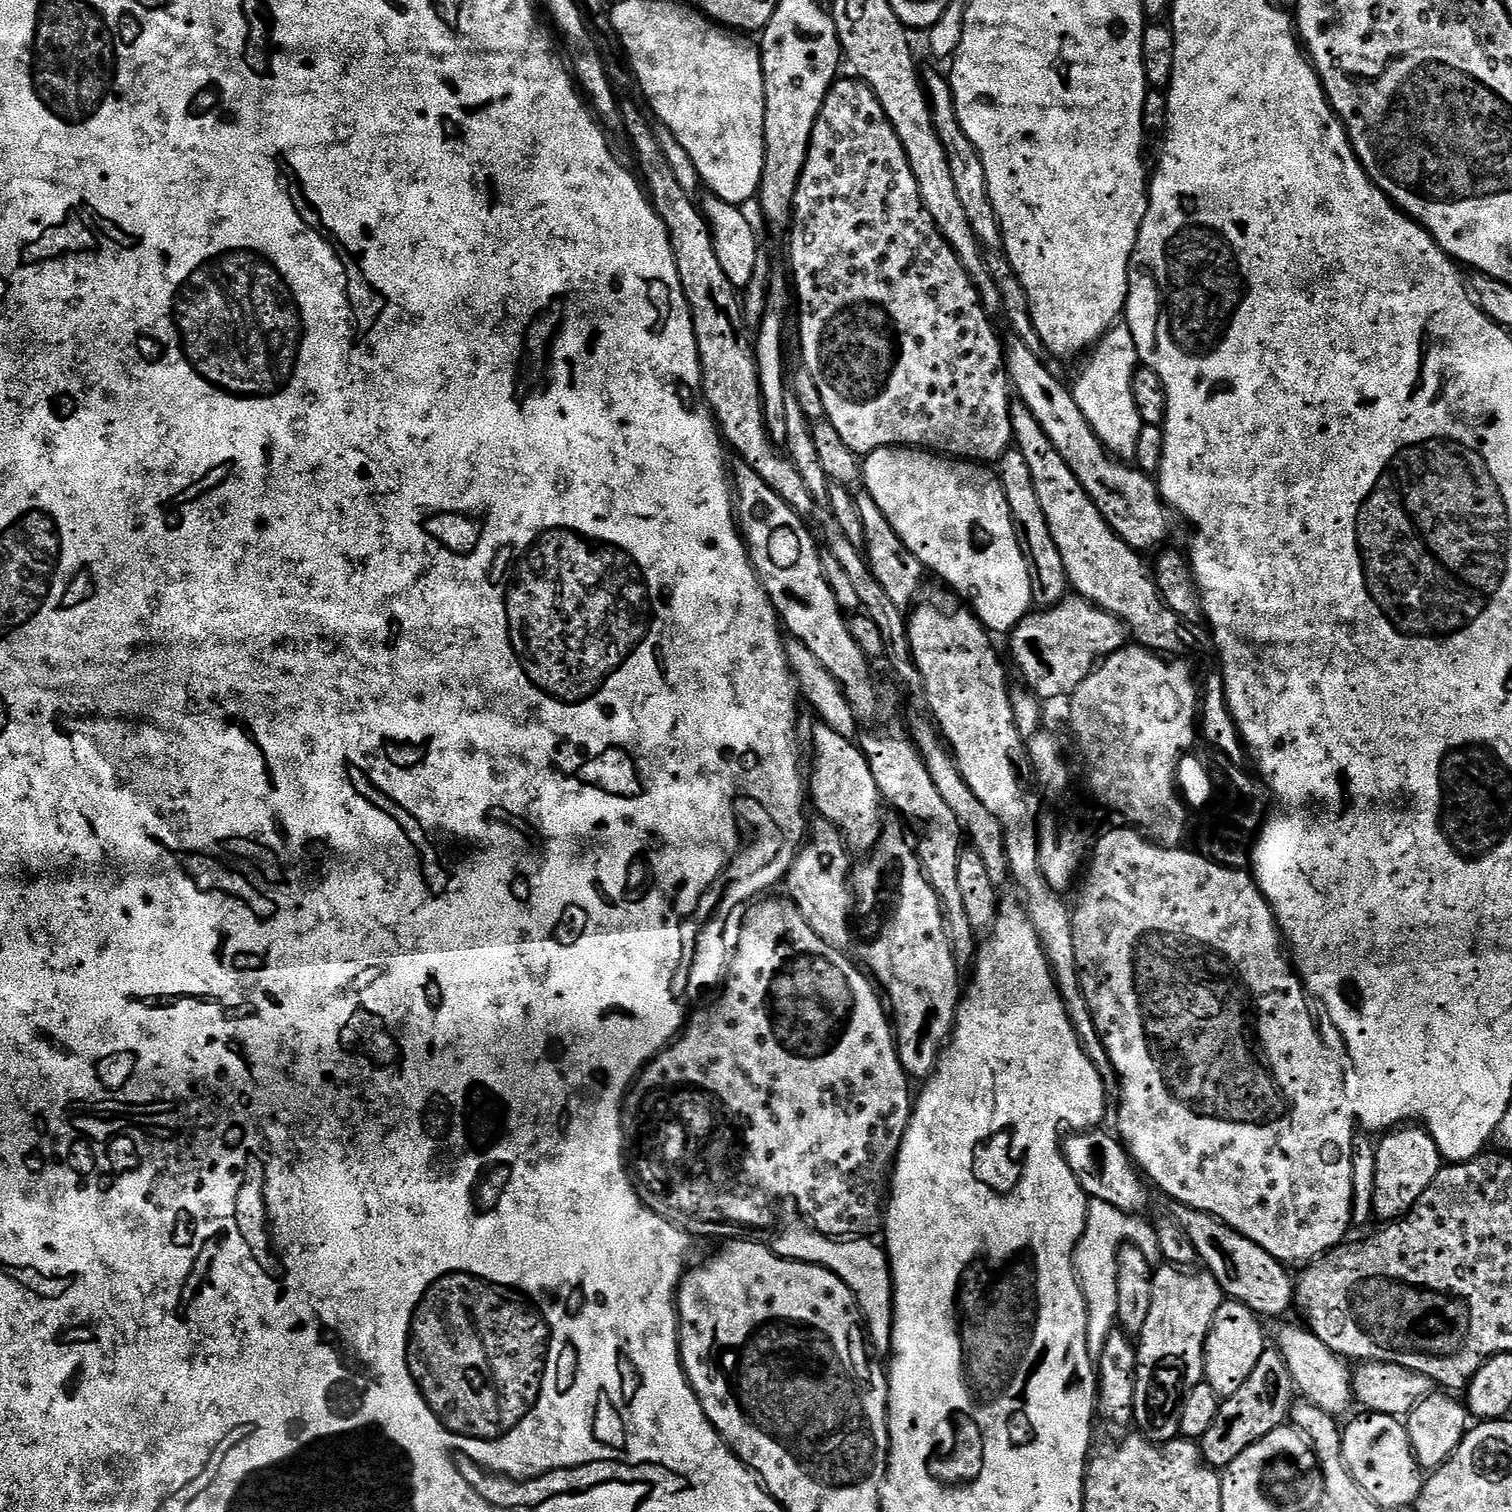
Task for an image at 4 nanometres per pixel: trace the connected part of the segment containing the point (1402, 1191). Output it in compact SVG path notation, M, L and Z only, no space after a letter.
M1401 1126L1393 1128L1379 1137L1376 1144L1376 1169L1374 1170L1375 1219L1380 1222L1395 1222L1408 1212L1426 1194L1430 1182L1440 1172L1442 1157L1438 1146L1422 1126Z

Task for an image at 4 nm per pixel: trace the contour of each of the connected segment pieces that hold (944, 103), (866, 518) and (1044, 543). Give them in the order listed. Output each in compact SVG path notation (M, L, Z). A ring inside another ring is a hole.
M924 72L922 83L928 93L932 106L932 124L938 130L938 138L942 138L942 146L946 150L946 158L950 158L950 175L954 178L958 198L970 222L970 230L974 230L977 240L988 250L1001 247L1000 223L994 210L994 202L990 202L990 190L986 186L986 170L982 166L982 158L978 150L966 138L962 126L958 122L958 110L954 102L952 86L947 75L939 76L936 72Z
M857 491L855 497L858 514L862 514L862 530L866 530L866 542L862 551L870 570L874 578L878 578L879 584L886 589L886 595L892 599L894 606L905 610L911 609L921 599L920 587L924 584L924 576L926 577L924 564L912 553L910 546L906 546L906 542L898 538L894 526L890 526L886 514L878 510L878 502L874 502L868 491Z
M1009 450L998 461L998 475L1002 482L1002 490L1006 494L1006 502L1010 506L1020 549L1026 558L1032 583L1032 599L1041 609L1050 608L1069 595L1070 585L1066 566L1062 566L1062 554L1058 554L1058 546L1054 546L1054 538L1050 538L1046 514L1042 514L1042 505L1038 503L1038 494L1034 491L1034 478L1030 478L1030 466L1018 450Z

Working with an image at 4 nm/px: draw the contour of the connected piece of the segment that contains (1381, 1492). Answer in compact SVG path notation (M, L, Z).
M1381 1412L1360 1415L1364 1416L1350 1421L1342 1432L1344 1461L1354 1482L1358 1482L1382 1510L1412 1506L1420 1496L1422 1469L1416 1461L1407 1427L1397 1417Z

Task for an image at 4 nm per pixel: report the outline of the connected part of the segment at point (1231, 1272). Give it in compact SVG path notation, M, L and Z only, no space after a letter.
M1185 1207L1179 1211L1179 1222L1186 1234L1190 1234L1190 1242L1194 1242L1199 1263L1220 1283L1220 1289L1227 1299L1244 1304L1261 1318L1280 1316L1288 1307L1293 1307L1296 1299L1294 1276L1288 1273L1291 1271L1281 1261L1209 1212L1196 1212L1193 1208Z

